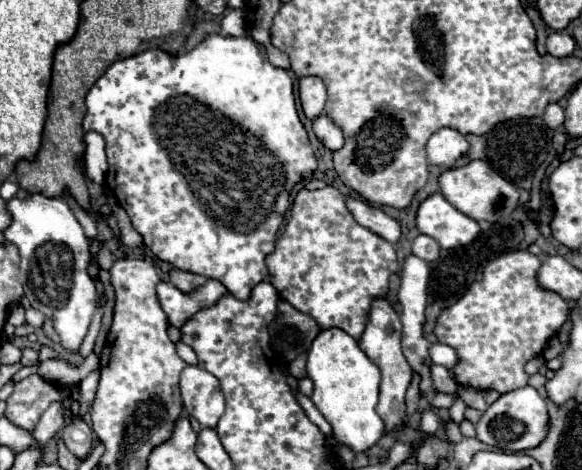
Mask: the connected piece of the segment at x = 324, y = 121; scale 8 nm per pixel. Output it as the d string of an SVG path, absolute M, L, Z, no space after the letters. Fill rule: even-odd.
M321 114L313 120L313 132L329 150L343 148L343 132L327 114Z

